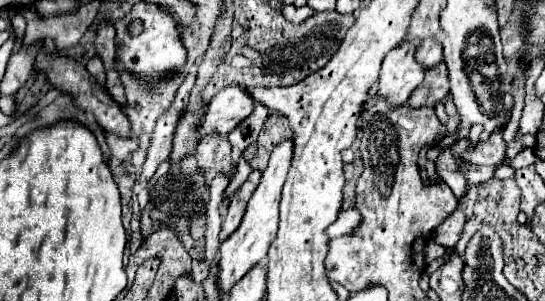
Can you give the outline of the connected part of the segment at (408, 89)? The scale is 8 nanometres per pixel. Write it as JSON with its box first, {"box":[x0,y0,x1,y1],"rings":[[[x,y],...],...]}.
{"box":[376,41,426,109],"rings":[[[406,41],[398,49],[390,51],[382,63],[376,93],[386,101],[390,109],[404,105],[410,93],[416,89],[416,85],[424,79],[426,69],[416,65],[414,53],[416,45]]]}

